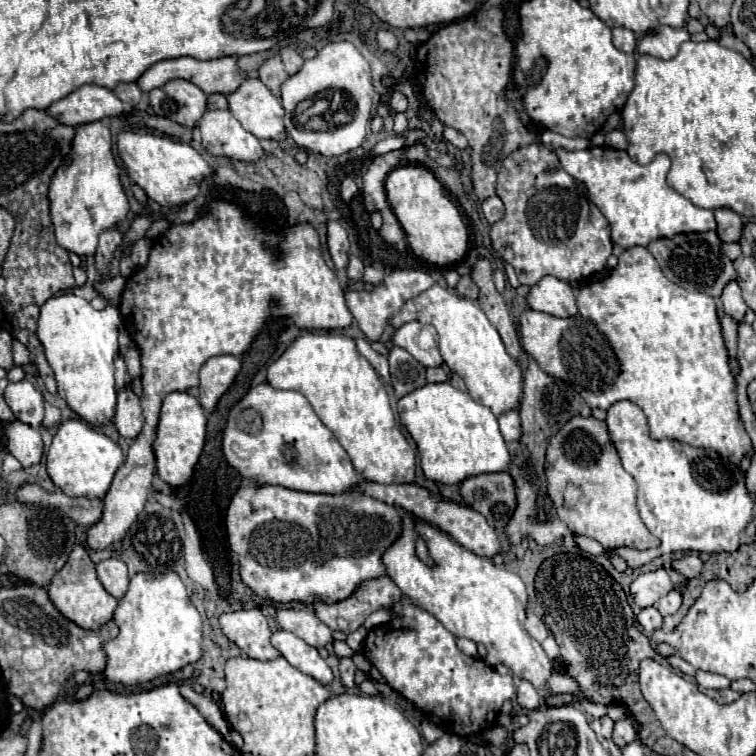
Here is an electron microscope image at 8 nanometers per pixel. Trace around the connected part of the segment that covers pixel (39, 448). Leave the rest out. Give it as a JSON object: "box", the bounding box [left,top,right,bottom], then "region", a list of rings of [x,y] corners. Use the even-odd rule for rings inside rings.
{"box":[4,421,44,469],"region":[[[12,421],[4,425],[4,435],[8,439],[8,451],[22,463],[24,469],[40,463],[44,445],[36,429],[22,421]]]}

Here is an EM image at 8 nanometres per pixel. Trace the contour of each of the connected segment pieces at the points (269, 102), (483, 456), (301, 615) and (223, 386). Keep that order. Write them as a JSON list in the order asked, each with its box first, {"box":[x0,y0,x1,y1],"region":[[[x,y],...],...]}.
[{"box":[228,77,284,139],"region":[[[248,77],[236,91],[228,93],[230,113],[240,125],[258,139],[284,139],[284,109],[278,97],[262,85],[260,79]]]},{"box":[398,383,510,485],"region":[[[428,383],[400,397],[398,415],[401,425],[416,441],[424,475],[436,483],[454,485],[470,475],[506,471],[510,465],[510,453],[494,413],[450,383]]]},{"box":[276,607,332,647],"region":[[[278,607],[276,623],[312,647],[326,647],[332,641],[332,631],[310,609]]]},{"box":[200,355,240,413],"region":[[[218,355],[204,363],[200,371],[200,403],[210,413],[218,399],[228,391],[240,371],[240,359],[234,355]]]}]

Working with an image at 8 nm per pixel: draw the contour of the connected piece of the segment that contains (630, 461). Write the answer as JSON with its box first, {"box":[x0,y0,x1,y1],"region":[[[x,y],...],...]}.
{"box":[606,401,754,555],"region":[[[618,401],[608,409],[606,425],[614,447],[622,459],[624,469],[638,483],[638,513],[652,535],[660,539],[660,555],[672,555],[678,551],[702,551],[702,553],[734,553],[740,545],[740,533],[752,519],[754,499],[744,485],[744,477],[738,465],[712,449],[692,447],[680,441],[654,441],[648,433],[646,415],[632,401]]]}

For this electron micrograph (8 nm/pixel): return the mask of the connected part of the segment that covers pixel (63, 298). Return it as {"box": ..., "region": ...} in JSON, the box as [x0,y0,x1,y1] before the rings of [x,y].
{"box":[38,293,122,425],"region":[[[74,293],[50,297],[40,307],[38,339],[44,347],[48,365],[54,371],[58,395],[84,421],[106,425],[114,417],[116,389],[114,389],[114,359],[118,357],[118,325],[122,323],[118,307],[108,305],[96,311],[86,299]]]}

